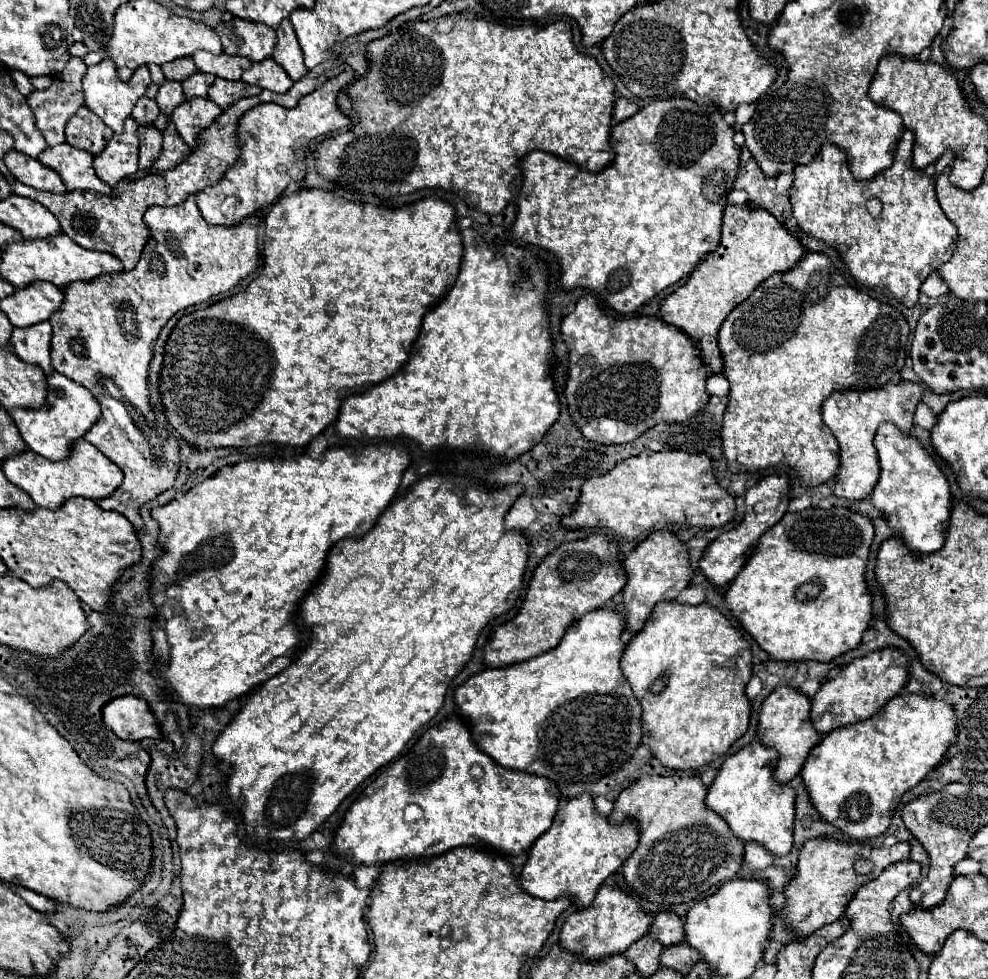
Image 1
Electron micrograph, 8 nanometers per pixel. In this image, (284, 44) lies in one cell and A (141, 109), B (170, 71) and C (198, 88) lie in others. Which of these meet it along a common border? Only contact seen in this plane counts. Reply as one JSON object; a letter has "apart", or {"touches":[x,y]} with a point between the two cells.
{"A":"apart","B":"apart","C":"apart"}

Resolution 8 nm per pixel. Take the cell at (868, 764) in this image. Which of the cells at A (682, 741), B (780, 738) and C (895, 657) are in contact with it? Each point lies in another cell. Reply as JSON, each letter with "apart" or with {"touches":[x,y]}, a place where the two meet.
{"A":"apart","B":{"touches":[809,754]},"C":{"touches":[865,718]}}

